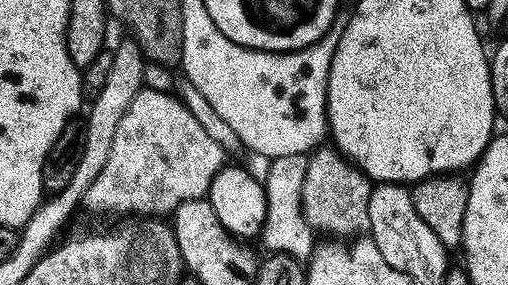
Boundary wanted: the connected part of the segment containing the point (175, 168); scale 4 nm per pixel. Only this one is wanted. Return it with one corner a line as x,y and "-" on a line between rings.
142,87
129,102
121,122
117,122
109,158
105,158
101,174
93,178
93,186
85,190
82,207
119,216
115,218
128,214
139,218
166,217
166,212
174,213
181,202
206,197
212,178
225,165
222,146
206,133
180,99
166,96
158,87

